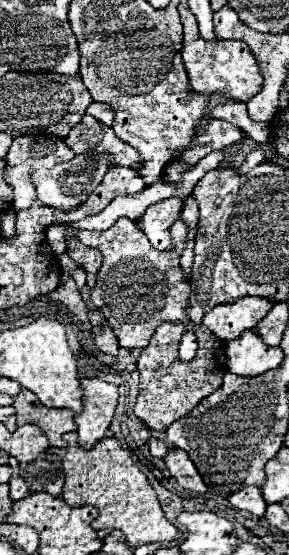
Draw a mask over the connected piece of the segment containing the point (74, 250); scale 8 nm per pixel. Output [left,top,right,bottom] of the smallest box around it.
[68,237,102,289]

